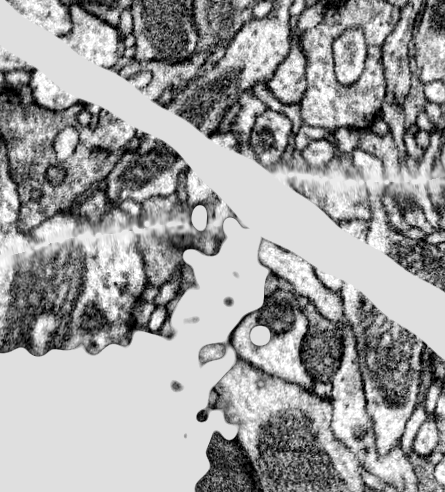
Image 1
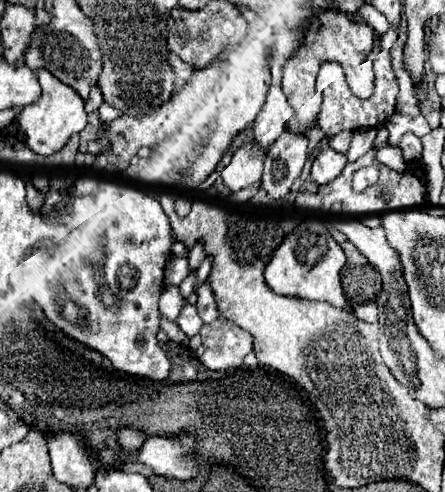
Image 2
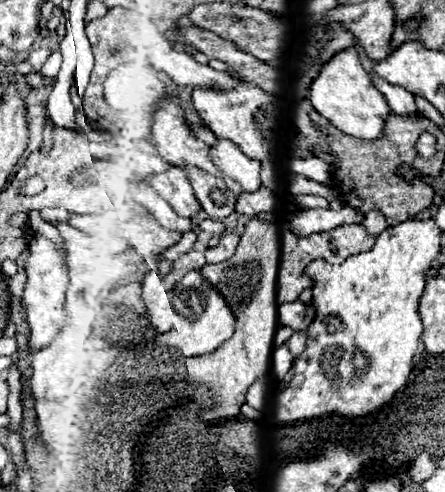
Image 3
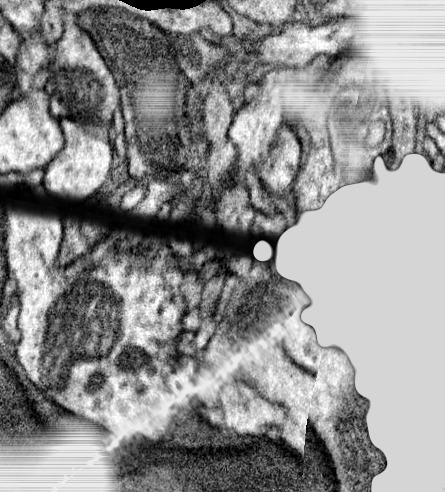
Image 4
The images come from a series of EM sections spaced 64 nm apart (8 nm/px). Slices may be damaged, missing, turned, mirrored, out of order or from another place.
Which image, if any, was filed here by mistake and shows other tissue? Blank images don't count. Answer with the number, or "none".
none

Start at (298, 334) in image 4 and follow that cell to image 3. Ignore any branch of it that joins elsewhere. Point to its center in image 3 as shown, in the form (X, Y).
(192, 318)

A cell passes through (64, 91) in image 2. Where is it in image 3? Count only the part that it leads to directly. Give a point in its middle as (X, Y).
(345, 98)

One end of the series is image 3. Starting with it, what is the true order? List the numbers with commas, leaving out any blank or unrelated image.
3, 2, 1, 4

